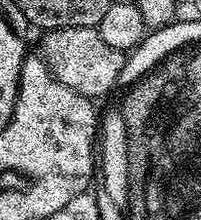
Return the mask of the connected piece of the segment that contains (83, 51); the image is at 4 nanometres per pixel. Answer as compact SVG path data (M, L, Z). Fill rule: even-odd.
M59 27L57 31L49 31L43 37L42 58L52 70L52 76L79 95L86 95L96 101L99 100L99 95L106 94L112 86L115 88L121 82L125 52L106 45L97 28Z

